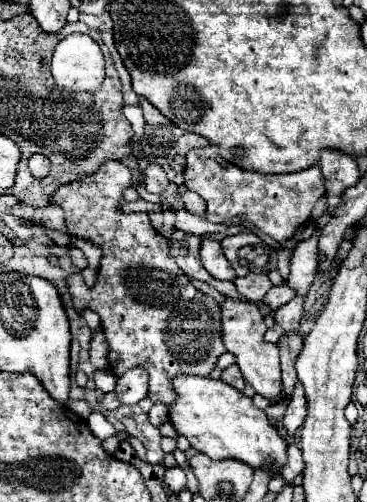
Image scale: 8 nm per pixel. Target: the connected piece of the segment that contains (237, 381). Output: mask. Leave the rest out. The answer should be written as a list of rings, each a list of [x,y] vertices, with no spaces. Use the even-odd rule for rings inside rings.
[[[233,364],[233,366],[229,366],[227,370],[223,370],[221,380],[223,380],[223,382],[227,382],[227,384],[231,384],[231,386],[233,386],[233,388],[237,388],[237,390],[243,390],[243,386],[245,386],[243,374],[241,374],[241,370],[239,370],[235,364]]]

